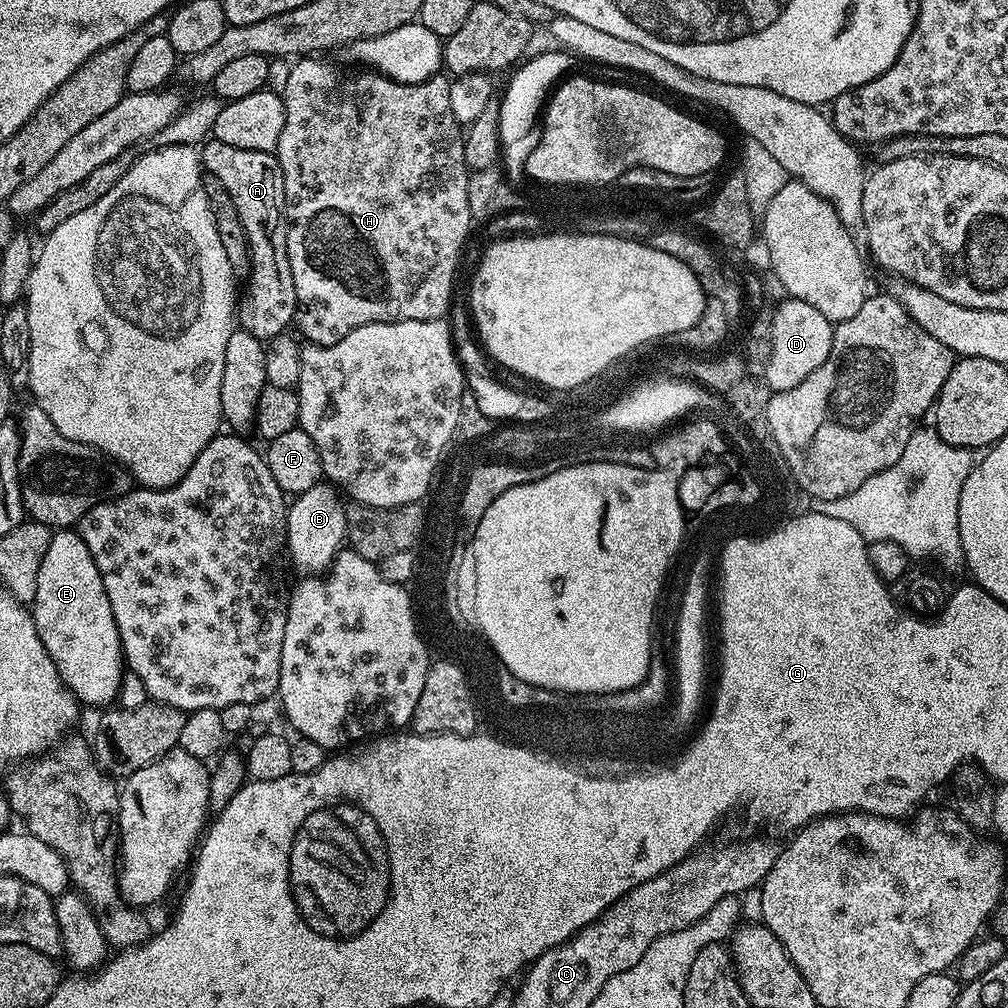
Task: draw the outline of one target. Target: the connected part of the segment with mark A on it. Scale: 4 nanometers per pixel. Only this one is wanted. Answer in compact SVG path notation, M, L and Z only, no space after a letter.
M212 138L203 145L202 168L211 179L222 182L248 235L252 269L248 272L248 289L245 292L243 289L238 296L239 327L261 342L270 341L283 333L296 315L296 291L288 261L288 221L284 215L284 179L280 164L271 152L242 150Z

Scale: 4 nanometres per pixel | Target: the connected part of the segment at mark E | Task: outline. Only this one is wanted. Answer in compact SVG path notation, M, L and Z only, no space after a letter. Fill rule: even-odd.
M53 531L50 546L46 546L46 558L42 558L42 566L38 569L38 594L30 611L42 646L46 646L65 688L77 701L81 705L115 701L126 675L124 647L120 644L118 626L114 622L114 610L110 610L110 598L106 598L106 586L102 586L102 574L79 531Z

